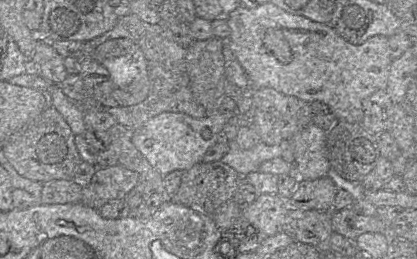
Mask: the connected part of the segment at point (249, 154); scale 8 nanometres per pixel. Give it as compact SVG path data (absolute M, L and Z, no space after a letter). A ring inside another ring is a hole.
M230 142L229 151L221 162L233 168L240 177L258 171L260 165L268 160L279 158L284 148L280 145L269 146L258 142L249 150L242 150L234 142Z

